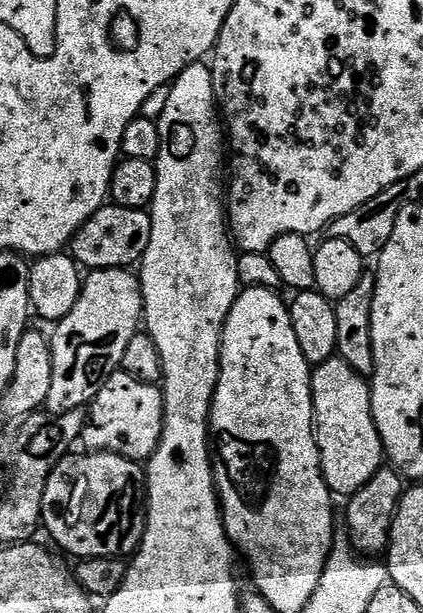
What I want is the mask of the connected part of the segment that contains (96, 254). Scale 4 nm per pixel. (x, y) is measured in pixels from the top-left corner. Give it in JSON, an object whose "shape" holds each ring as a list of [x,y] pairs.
{"shape":[[[106,204],[84,222],[72,238],[69,252],[80,267],[89,270],[129,268],[136,265],[145,254],[150,234],[151,220],[148,211]]]}

